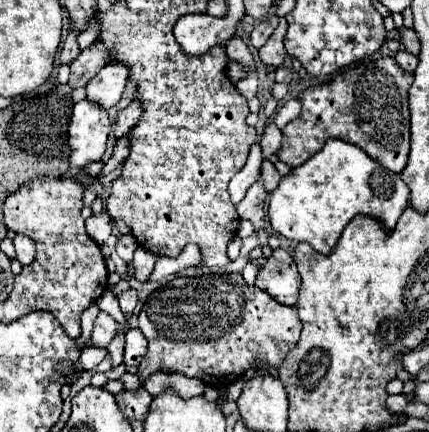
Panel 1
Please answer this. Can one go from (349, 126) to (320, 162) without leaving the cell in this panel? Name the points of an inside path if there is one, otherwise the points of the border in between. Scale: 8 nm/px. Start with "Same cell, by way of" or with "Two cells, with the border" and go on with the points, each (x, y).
Two cells, with the border (294, 168), (299, 167), (299, 165), (308, 161), (315, 153), (321, 151), (330, 138), (341, 138), (345, 141), (350, 141), (365, 151)

